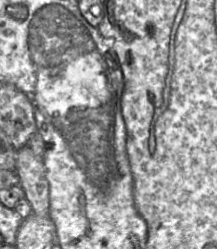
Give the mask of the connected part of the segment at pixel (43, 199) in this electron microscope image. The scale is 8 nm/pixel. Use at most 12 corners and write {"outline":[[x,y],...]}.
{"outline":[[27,145],[16,172],[32,213],[49,217],[49,181],[43,160]]}

